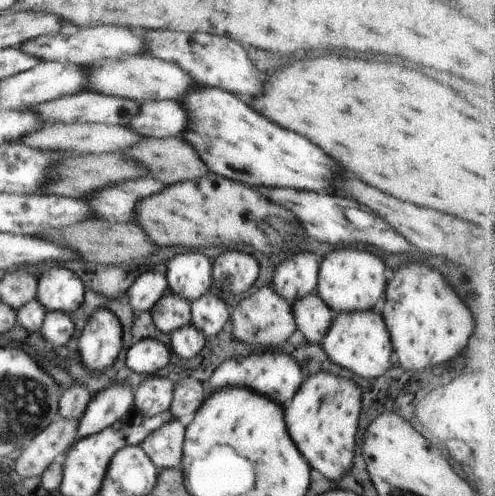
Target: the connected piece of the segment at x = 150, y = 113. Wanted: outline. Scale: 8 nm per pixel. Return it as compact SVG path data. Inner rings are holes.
M173 100L142 103L136 116L130 118L128 128L138 132L140 136L180 138L180 134L184 134L186 116L178 104L181 102Z

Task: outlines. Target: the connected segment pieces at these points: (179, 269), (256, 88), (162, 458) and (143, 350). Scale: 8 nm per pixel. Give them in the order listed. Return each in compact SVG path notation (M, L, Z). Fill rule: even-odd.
M198 251L174 255L164 268L169 292L195 301L213 289L212 267L212 260Z
M146 32L144 34L145 52L148 56L169 62L188 73L198 84L232 90L240 100L252 98L252 94L262 92L262 82L266 72L260 72L254 62L246 56L246 50L228 36L216 34L180 34L180 32Z
M176 418L152 431L142 442L142 450L161 470L180 467L186 425Z
M157 338L137 340L127 352L126 366L138 374L148 374L164 368L171 361L171 351Z

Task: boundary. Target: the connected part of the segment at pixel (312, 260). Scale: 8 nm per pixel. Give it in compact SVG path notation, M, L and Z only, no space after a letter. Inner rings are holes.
M300 252L285 258L274 270L272 288L293 305L298 298L317 288L319 263L312 252Z

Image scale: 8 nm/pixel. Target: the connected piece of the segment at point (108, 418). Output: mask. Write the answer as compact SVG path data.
M127 382L112 383L110 386L104 387L104 390L96 392L90 399L87 409L79 420L75 442L85 436L99 433L113 422L116 422L119 418L122 418L126 413L130 412L130 410L133 410L134 397L134 388Z

